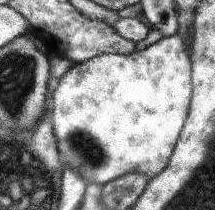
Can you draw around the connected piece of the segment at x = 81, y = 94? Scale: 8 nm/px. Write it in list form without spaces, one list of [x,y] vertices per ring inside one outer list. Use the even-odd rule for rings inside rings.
[[[178,33],[171,36],[164,36],[159,41],[151,44],[143,50],[135,50],[131,54],[104,54],[90,59],[88,62],[74,64],[60,79],[51,95],[51,111],[48,113],[51,123],[54,125],[55,138],[58,140],[60,153],[65,157],[65,165],[74,168],[87,181],[103,186],[115,179],[122,178],[124,174],[132,172],[143,173],[149,181],[158,175],[168,165],[172,155],[174,144],[182,131],[184,122],[189,114],[189,107],[194,97],[194,84],[191,80],[191,52]]]

